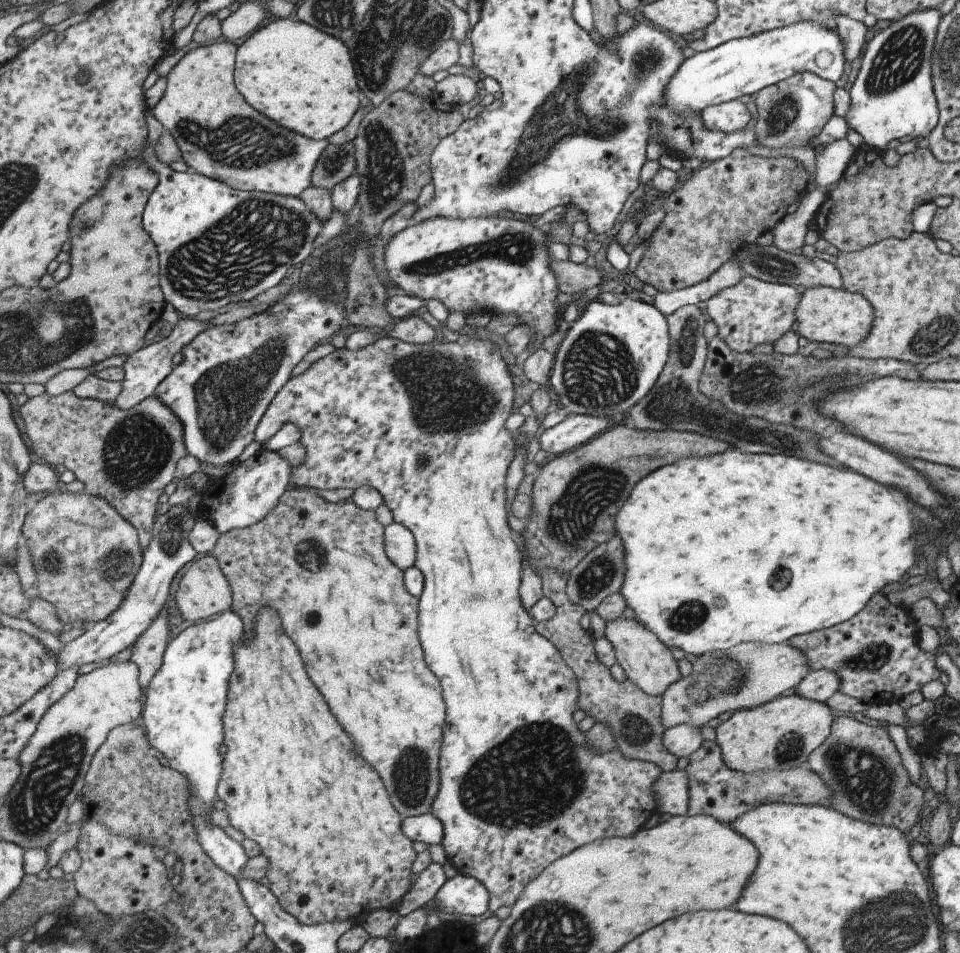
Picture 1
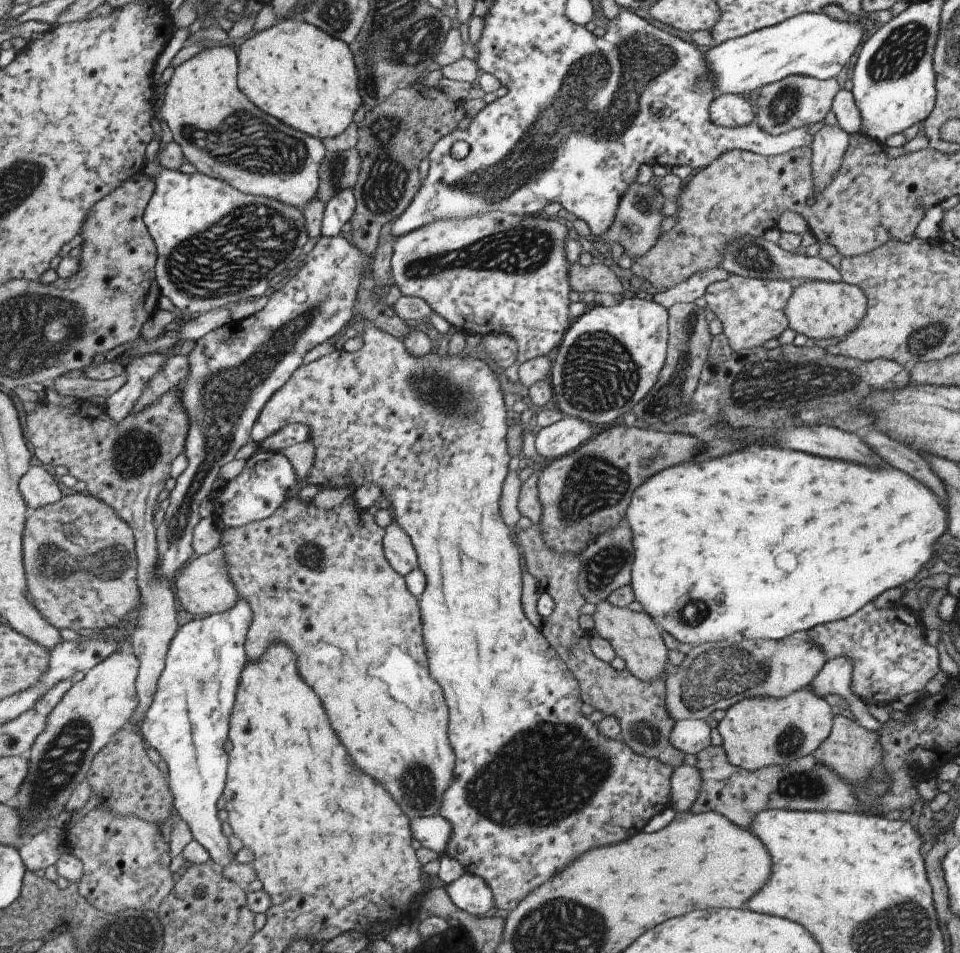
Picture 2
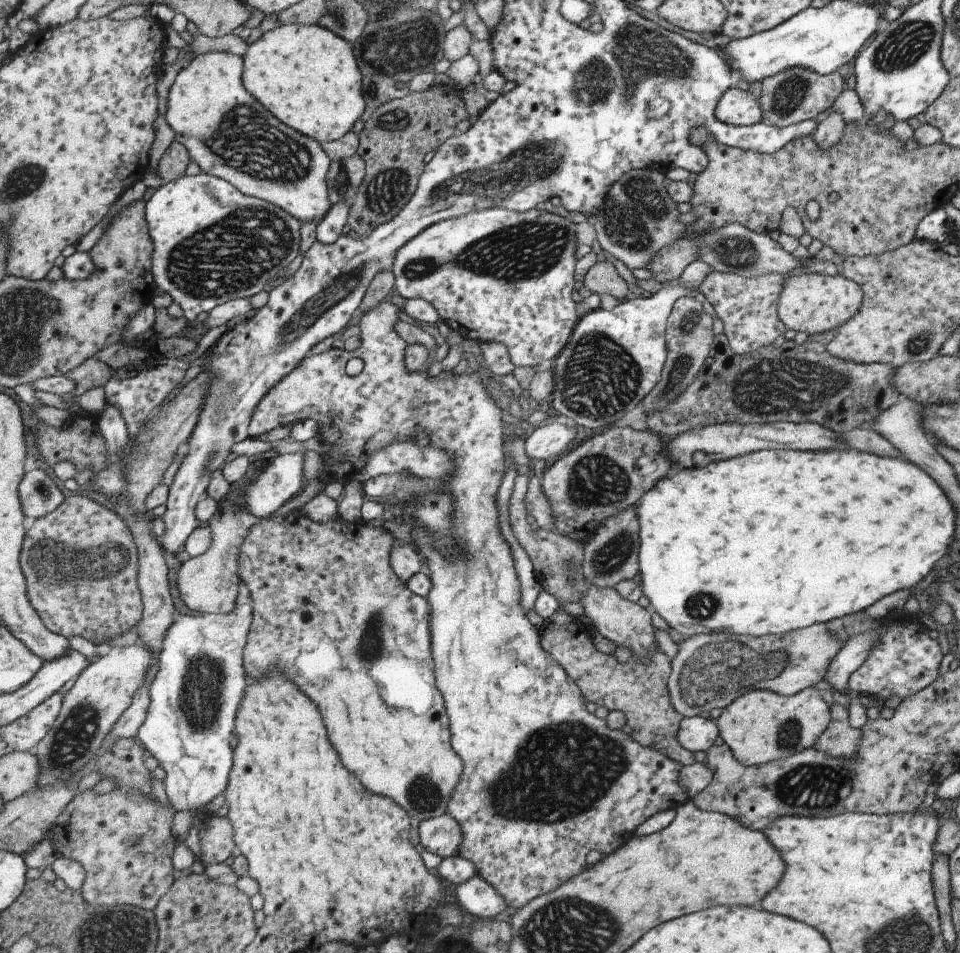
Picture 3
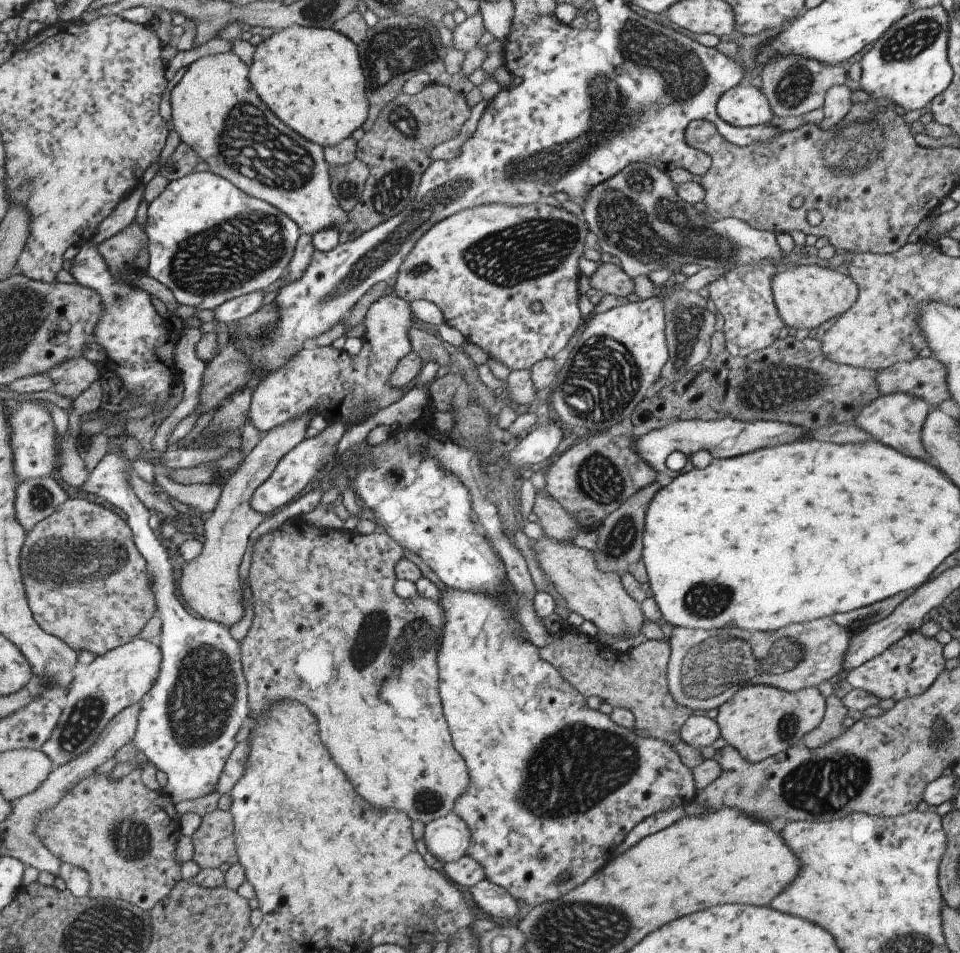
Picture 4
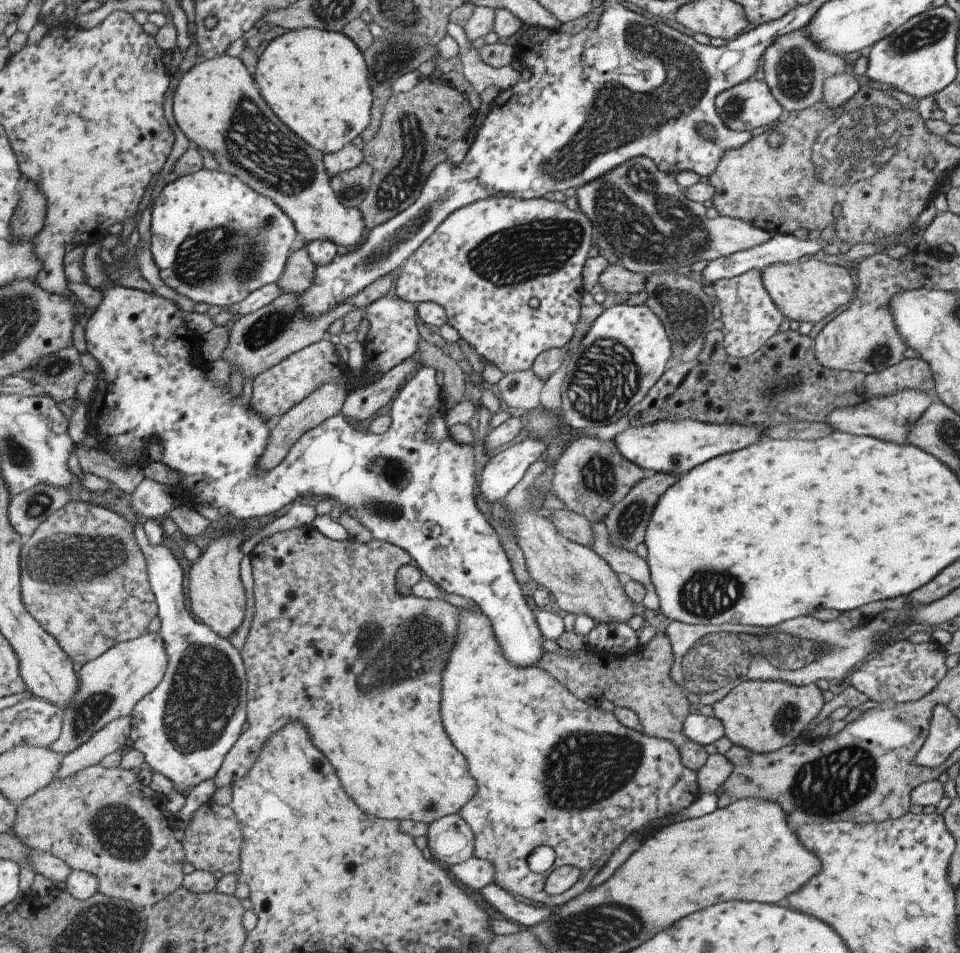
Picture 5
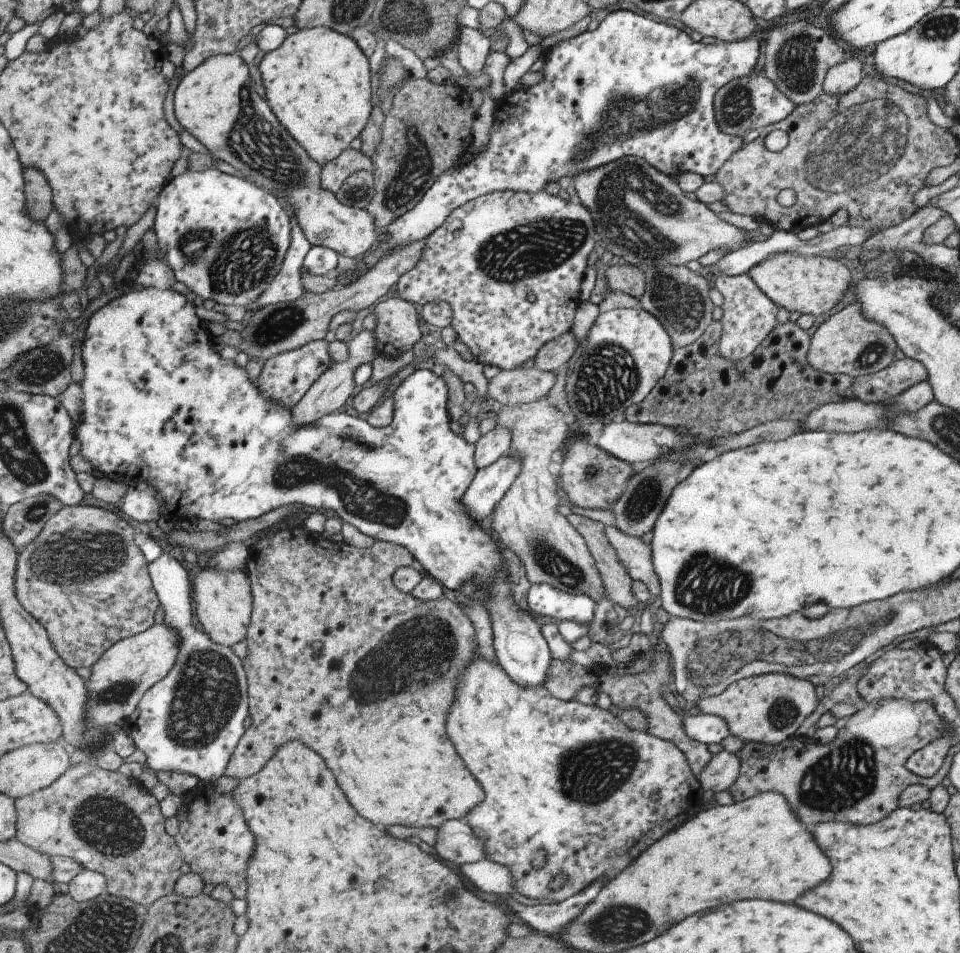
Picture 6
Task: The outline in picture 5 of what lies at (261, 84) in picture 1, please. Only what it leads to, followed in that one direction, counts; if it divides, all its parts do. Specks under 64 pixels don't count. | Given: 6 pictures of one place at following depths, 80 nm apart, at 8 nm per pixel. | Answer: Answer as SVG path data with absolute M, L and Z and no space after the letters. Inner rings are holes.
M307 27L273 38L259 57L254 79L273 112L303 140L325 153L351 144L371 124L374 96L369 69L360 45L343 32Z

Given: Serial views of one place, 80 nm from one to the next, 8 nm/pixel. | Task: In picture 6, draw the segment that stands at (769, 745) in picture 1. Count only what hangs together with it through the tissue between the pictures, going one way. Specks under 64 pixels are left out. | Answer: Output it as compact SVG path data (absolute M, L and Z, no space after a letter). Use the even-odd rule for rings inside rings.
M767 673L732 682L729 688L712 697L701 699L697 706L708 715L717 715L727 725L728 734L744 742L776 745L798 734L801 723L817 706L815 687L807 679L796 679L784 673Z

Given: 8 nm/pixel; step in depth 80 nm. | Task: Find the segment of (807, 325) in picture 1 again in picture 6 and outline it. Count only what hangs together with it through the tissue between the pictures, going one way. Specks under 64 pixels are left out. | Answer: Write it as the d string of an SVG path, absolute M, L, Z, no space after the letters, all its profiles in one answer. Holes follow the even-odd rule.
M777 252L767 256L763 262L753 264L747 276L761 290L772 304L788 312L799 312L811 316L821 316L829 312L843 296L849 293L851 276L849 270L837 259L823 258L819 255L803 256L793 252Z

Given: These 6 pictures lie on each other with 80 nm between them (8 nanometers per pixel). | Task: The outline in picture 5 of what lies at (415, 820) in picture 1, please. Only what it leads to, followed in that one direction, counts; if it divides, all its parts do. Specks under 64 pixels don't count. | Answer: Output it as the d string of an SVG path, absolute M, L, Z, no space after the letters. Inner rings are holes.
M460 813L440 818L429 826L426 838L434 858L450 866L474 856L474 830Z

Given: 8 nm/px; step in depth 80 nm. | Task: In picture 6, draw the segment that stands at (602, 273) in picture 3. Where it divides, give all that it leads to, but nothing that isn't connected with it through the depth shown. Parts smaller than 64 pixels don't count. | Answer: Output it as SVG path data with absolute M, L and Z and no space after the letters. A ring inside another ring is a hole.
M619 263L609 266L605 272L607 287L613 292L621 292L638 299L644 292L644 276L637 267Z

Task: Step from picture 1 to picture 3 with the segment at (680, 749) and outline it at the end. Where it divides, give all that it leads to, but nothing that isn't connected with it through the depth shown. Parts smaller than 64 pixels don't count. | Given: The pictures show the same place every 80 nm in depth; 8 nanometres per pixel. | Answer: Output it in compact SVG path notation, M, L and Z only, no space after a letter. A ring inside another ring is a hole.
M700 716L685 717L680 720L676 732L677 742L690 753L705 752L718 735L716 724Z

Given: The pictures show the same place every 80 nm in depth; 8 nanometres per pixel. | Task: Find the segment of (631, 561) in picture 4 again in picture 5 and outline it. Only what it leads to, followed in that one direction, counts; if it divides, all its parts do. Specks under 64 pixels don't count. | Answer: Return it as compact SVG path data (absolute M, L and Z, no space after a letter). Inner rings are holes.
M644 469L644 477L634 484L613 508L608 510L602 520L607 530L608 543L615 548L634 552L644 539L644 532L647 530L648 520L658 496L678 478Z

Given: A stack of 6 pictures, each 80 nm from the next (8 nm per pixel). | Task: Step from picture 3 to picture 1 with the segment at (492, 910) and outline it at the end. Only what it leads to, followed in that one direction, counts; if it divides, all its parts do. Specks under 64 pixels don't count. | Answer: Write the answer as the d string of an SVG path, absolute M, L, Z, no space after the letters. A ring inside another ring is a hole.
M460 873L455 878L449 878L445 882L435 900L439 902L443 913L483 916L489 910L489 890L487 890L487 886L484 886L481 880L477 881L475 876L471 877Z

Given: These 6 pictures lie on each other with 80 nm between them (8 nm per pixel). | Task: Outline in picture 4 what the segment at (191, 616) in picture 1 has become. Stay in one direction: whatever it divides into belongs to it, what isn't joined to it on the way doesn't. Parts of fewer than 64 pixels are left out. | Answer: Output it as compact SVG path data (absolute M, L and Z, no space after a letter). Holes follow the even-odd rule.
M309 411L307 415L276 426L272 431L264 434L247 458L243 460L240 469L222 486L214 511L205 517L203 552L197 558L186 561L179 579L182 597L201 617L227 626L235 626L243 618L245 609L244 604L241 603L243 594L241 594L239 568L247 552L249 538L261 522L265 522L285 508L281 506L279 510L271 512L270 516L261 514L252 507L253 493L271 478L281 459L306 439L309 421L313 417L316 417L316 414L311 414Z

